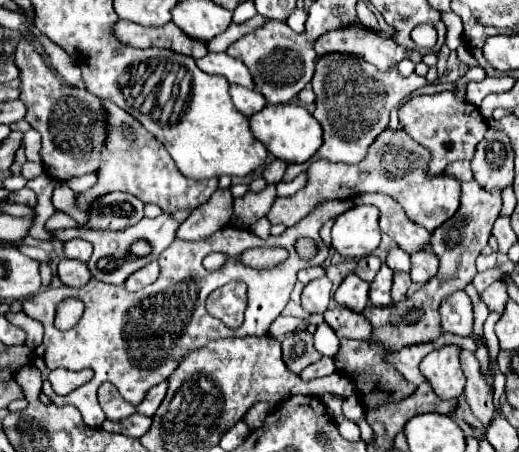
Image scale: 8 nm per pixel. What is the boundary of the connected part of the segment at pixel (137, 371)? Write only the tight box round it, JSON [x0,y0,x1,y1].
[24,199,354,427]

